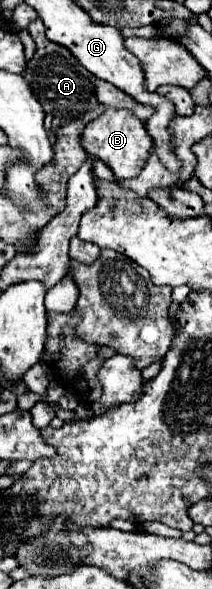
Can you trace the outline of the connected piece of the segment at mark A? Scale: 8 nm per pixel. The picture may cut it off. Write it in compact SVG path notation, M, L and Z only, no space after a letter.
M37 18L35 22L31 22L31 26L27 30L29 30L31 38L35 40L37 48L35 48L35 56L27 62L23 78L31 86L31 92L43 106L45 114L59 116L63 122L73 122L75 118L81 118L87 110L95 110L95 106L101 106L99 100L95 98L95 86L91 82L91 78L93 78L91 72L85 70L83 66L79 66L77 58L73 54L69 54L69 50L65 46L59 46L45 38L43 22Z

